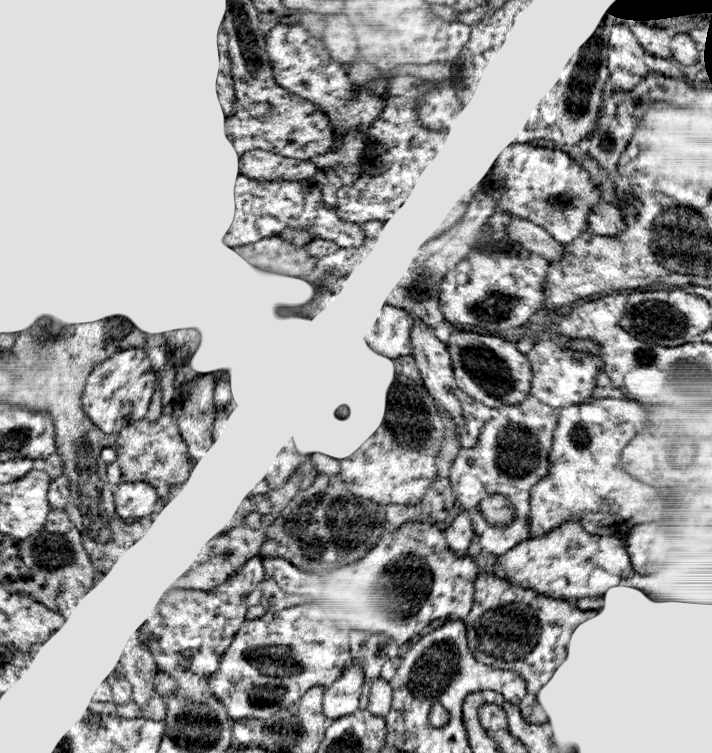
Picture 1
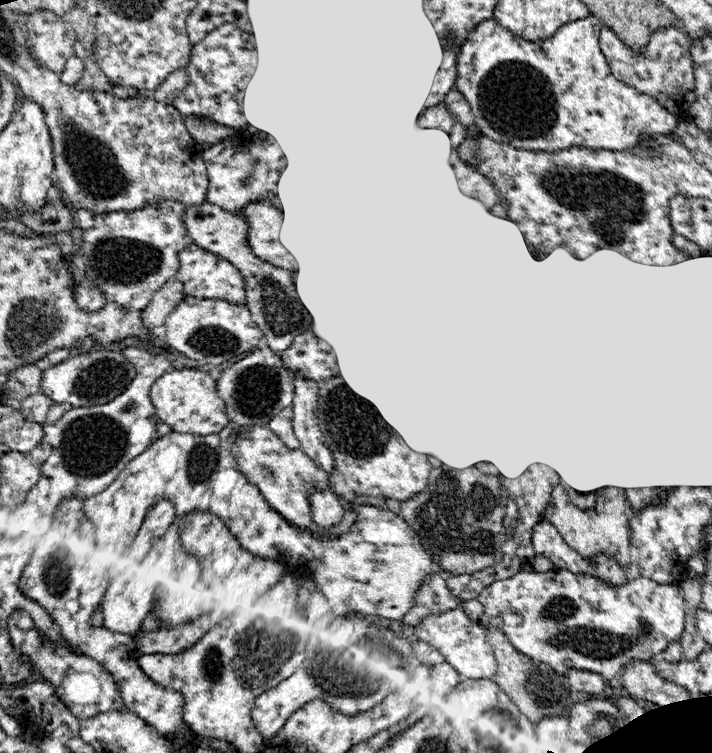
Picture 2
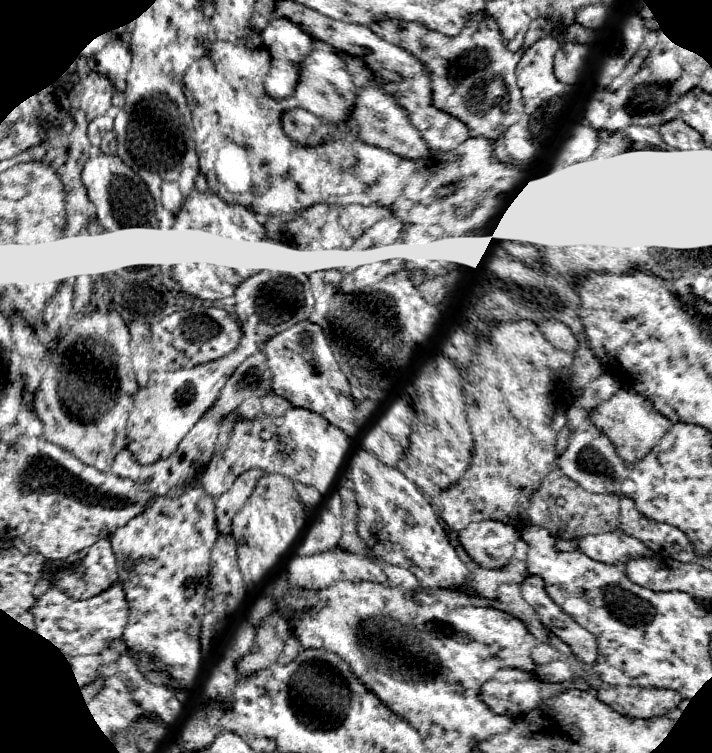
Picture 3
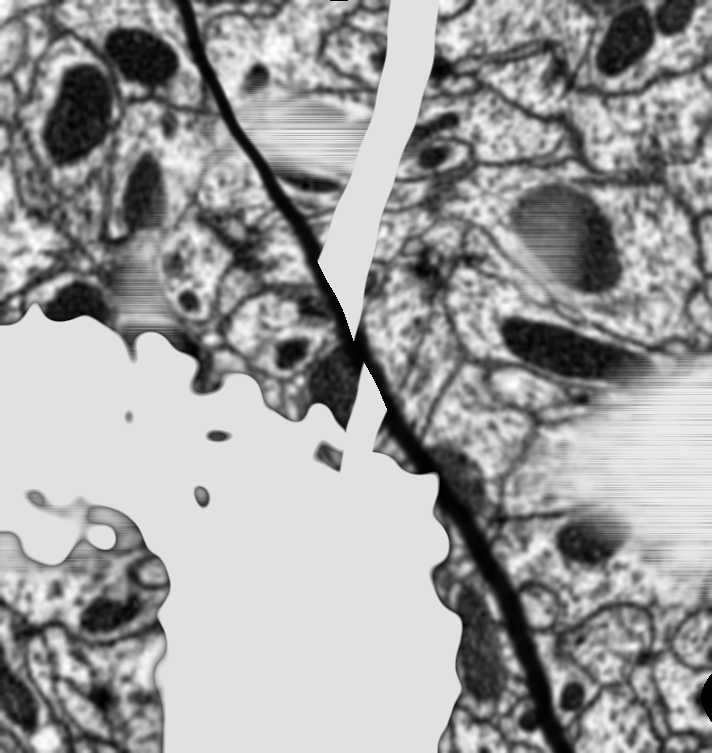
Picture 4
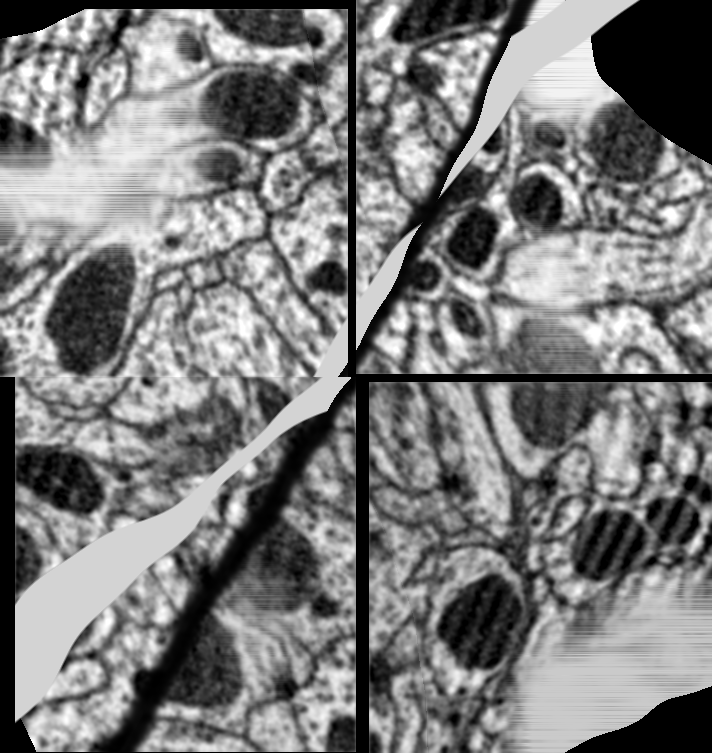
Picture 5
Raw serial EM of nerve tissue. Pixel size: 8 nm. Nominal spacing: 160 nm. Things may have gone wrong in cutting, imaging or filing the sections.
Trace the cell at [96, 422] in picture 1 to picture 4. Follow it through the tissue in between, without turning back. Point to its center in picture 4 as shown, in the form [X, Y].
[524, 390]

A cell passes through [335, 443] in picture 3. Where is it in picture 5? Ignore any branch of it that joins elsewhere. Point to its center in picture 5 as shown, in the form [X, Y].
[338, 254]

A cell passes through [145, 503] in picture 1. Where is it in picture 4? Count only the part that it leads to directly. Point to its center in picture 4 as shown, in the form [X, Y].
[593, 556]

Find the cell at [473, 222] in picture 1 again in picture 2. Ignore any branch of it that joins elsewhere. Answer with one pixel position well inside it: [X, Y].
[283, 313]

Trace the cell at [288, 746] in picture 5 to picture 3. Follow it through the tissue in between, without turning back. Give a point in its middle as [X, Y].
[633, 424]

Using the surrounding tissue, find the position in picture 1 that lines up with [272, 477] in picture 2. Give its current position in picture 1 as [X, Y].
[509, 470]

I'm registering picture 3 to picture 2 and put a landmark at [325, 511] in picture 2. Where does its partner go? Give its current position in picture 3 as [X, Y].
[401, 226]

